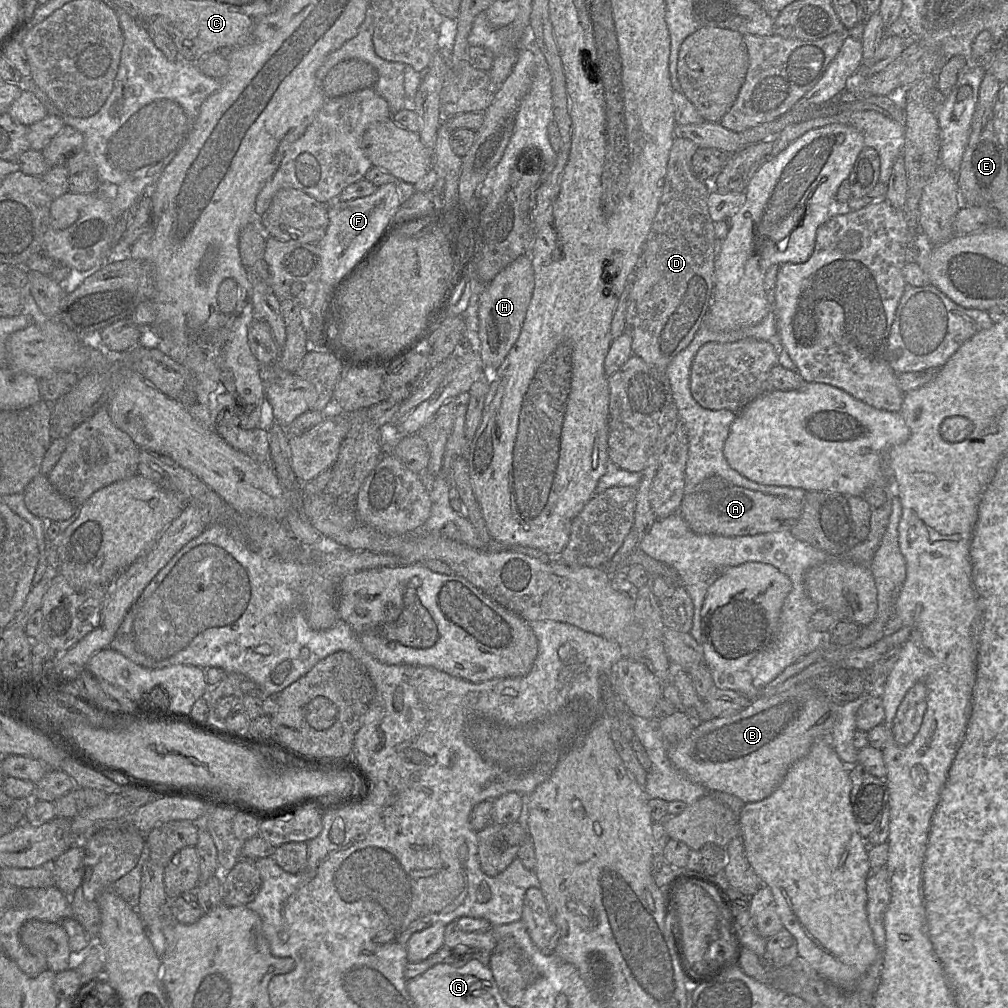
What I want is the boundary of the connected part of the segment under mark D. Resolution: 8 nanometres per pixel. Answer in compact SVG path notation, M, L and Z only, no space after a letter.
M684 138L674 139L670 153L669 153L664 189L659 202L658 210L652 222L647 240L643 245L642 258L639 262L637 261L637 264L636 264L637 269L634 270L633 277L632 277L632 289L629 294L628 306L626 311L626 330L624 332L629 332L629 334L632 337L633 355L639 356L648 365L658 370L666 371L666 368L669 365L669 363L680 352L682 352L690 345L696 333L703 325L703 319L709 309L709 306L711 304L711 297L713 294L714 267L715 267L715 258L717 254L718 241L715 238L714 222L710 217L708 206L707 206L707 199L709 195L708 189L703 182L699 181L694 176L692 167L691 167L692 157L698 149L699 147L689 139L684 139Z

